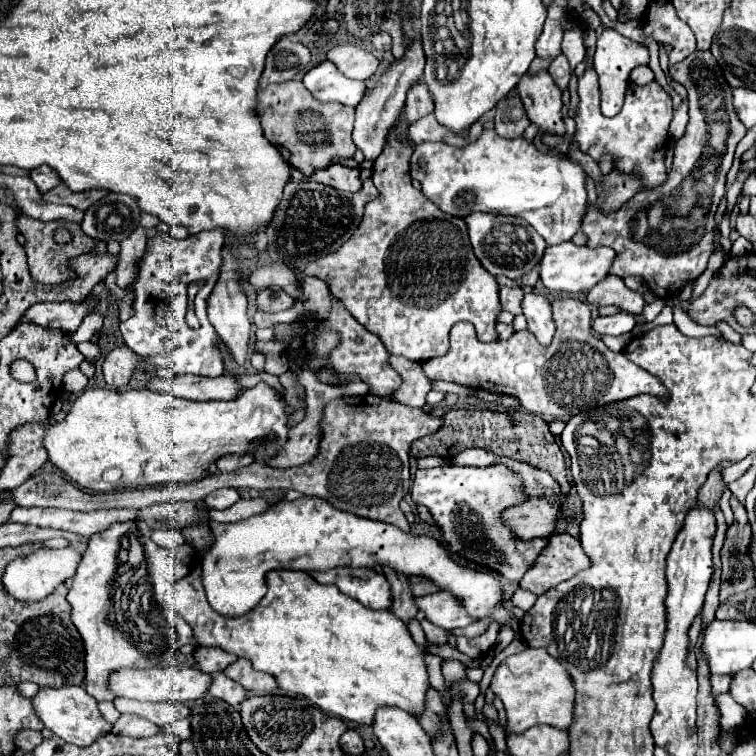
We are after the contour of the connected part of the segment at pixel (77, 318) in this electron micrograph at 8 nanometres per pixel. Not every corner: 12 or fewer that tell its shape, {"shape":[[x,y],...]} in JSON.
{"shape":[[95,300],[39,302],[19,322],[77,330]]}

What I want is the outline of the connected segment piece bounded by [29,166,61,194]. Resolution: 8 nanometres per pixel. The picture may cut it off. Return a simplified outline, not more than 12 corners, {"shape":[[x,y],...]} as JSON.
{"shape":[[49,166],[29,172],[29,178],[45,194],[61,180]]}

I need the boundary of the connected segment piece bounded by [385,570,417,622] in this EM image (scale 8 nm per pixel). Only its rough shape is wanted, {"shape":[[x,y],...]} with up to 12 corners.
{"shape":[[405,574],[385,576],[391,582],[389,610],[403,622],[417,614],[417,604]]}

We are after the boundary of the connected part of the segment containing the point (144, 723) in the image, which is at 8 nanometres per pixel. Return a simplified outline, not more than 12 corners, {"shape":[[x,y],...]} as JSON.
{"shape":[[121,714],[113,732],[133,738],[161,728],[137,714]]}

